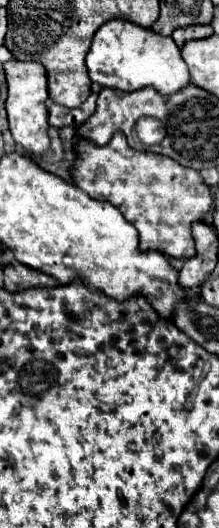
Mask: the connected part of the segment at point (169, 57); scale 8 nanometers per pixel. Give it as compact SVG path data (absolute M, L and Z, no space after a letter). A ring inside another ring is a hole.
M108 20L98 28L86 56L86 66L92 82L122 92L136 92L144 86L152 86L156 92L170 96L190 84L188 66L174 40L128 20Z

